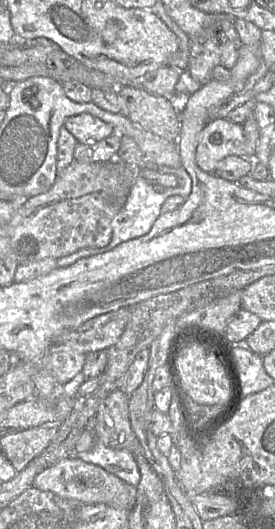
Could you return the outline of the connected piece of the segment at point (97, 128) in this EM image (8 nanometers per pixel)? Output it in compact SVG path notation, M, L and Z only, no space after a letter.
M89 113L68 117L64 126L80 143L95 143L116 132L111 124Z

